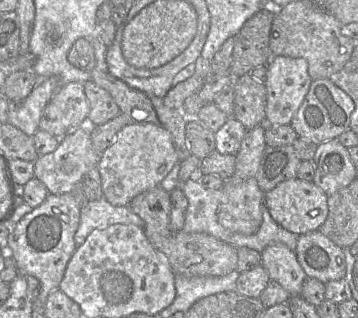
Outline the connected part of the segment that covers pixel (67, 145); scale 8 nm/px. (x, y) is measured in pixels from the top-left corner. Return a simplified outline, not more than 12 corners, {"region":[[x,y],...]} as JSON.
{"region":[[87,126],[38,157],[34,177],[49,194],[71,193],[100,156]]}

